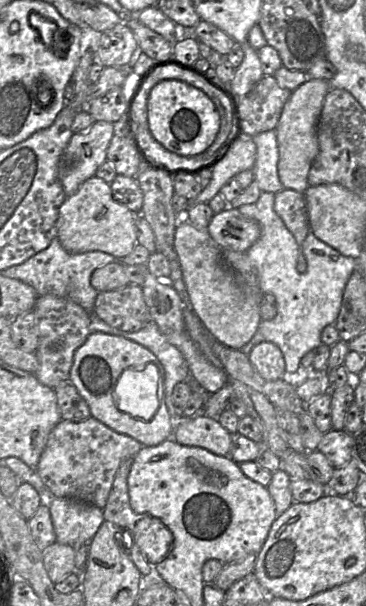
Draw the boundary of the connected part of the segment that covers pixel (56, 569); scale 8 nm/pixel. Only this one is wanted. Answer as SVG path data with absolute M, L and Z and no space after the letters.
M56 541L43 552L43 563L52 582L59 582L76 571L73 546Z

